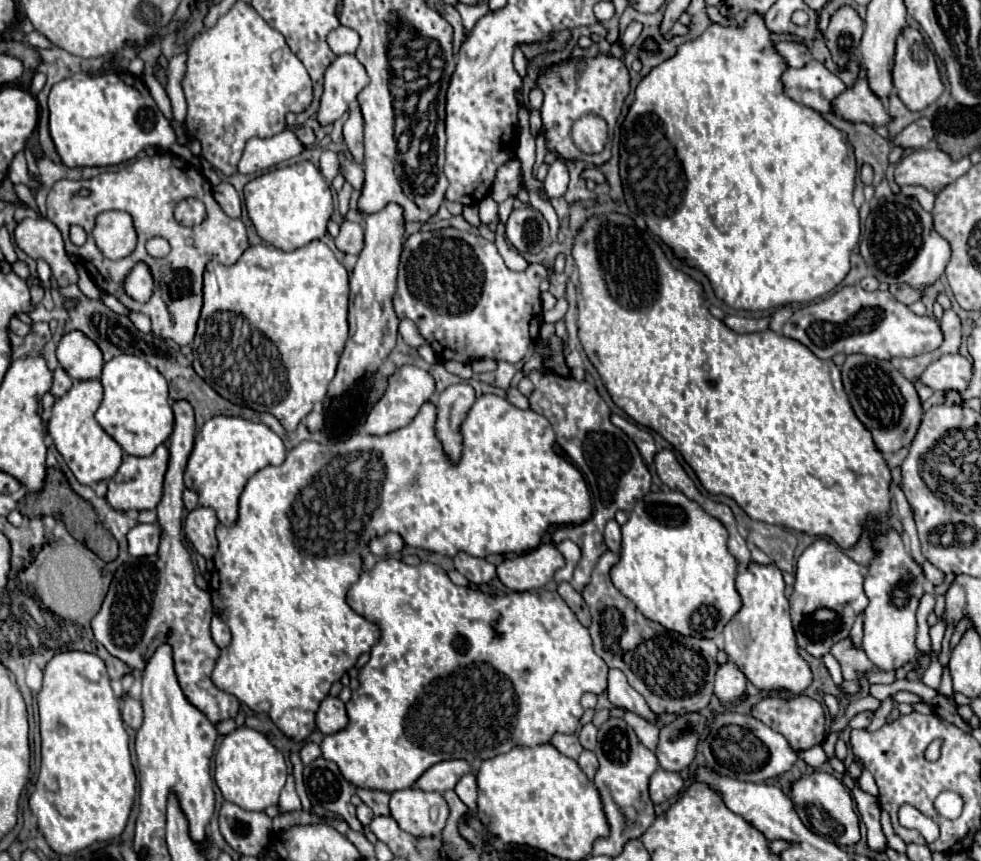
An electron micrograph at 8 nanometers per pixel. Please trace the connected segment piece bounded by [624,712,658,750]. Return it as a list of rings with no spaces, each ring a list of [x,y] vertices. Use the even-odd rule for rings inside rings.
[[[626,712],[624,720],[626,720],[626,724],[630,724],[630,726],[634,728],[634,732],[636,732],[638,738],[640,738],[640,742],[642,742],[646,748],[656,750],[656,744],[658,744],[658,726],[656,726],[656,724],[644,720],[642,716],[638,716],[638,714],[634,714],[634,712]]]

